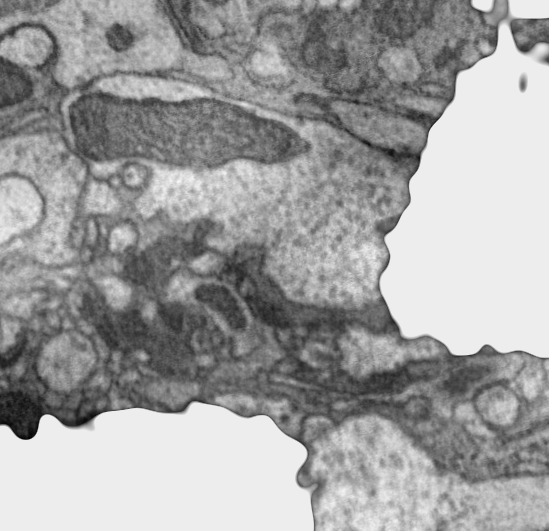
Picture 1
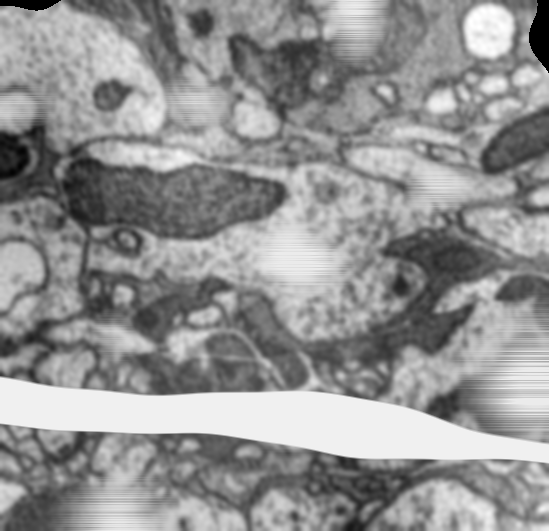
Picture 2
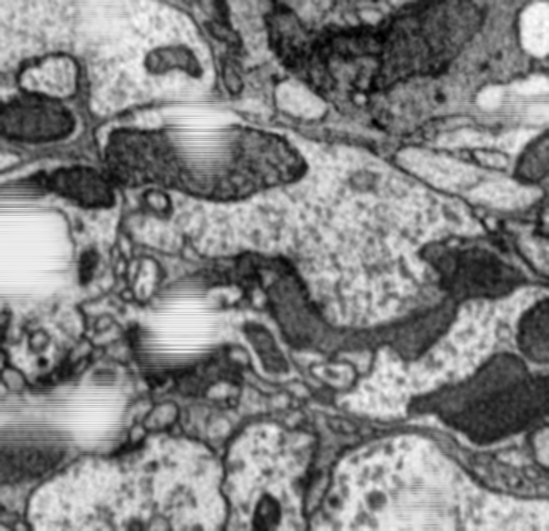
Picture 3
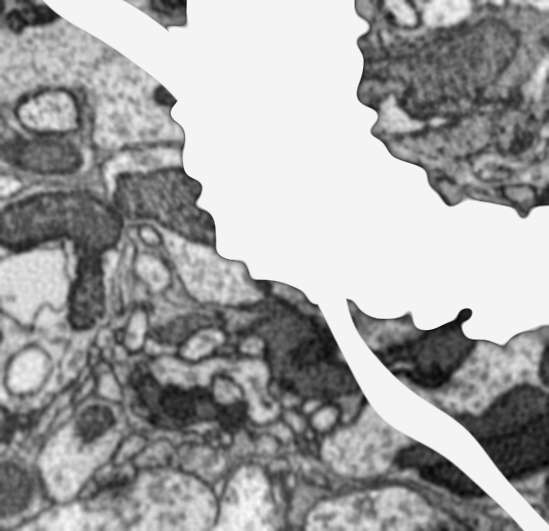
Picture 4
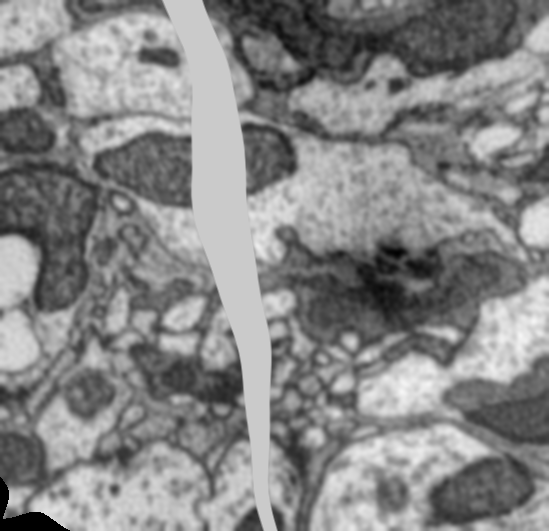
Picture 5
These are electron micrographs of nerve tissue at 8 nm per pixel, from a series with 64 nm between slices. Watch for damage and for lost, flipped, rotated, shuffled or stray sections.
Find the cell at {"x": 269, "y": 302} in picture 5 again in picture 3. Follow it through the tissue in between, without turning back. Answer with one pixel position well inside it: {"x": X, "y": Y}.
{"x": 259, "y": 297}

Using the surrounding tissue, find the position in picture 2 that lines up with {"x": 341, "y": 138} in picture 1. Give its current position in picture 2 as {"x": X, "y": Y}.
{"x": 335, "y": 173}

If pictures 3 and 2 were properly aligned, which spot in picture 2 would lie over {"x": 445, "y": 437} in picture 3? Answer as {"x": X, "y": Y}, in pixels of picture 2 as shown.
{"x": 469, "y": 470}

